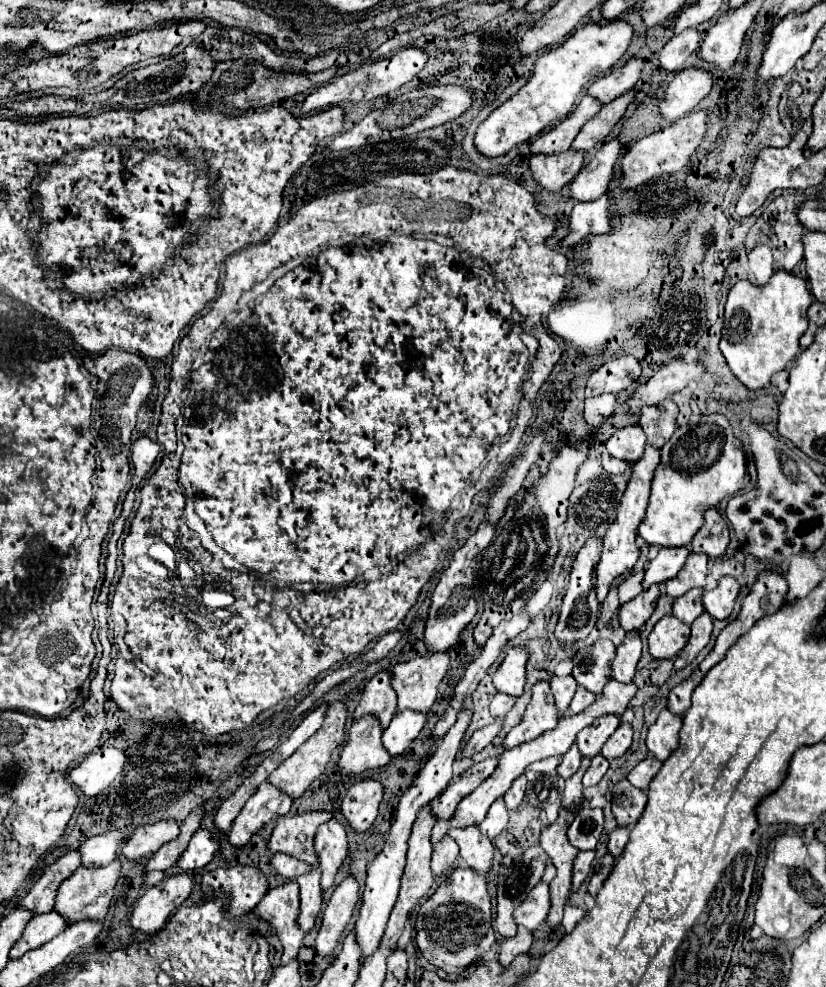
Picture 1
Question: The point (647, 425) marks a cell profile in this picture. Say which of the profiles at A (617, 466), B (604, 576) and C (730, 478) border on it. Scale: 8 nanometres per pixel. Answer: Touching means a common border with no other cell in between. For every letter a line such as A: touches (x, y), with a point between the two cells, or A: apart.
A: apart
B: touches (653, 446)
C: touches (669, 438)

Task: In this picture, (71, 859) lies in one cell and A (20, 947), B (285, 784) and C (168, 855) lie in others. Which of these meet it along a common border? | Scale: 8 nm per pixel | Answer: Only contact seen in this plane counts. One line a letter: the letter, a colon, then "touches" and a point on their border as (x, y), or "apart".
A: touches (42, 913)
B: apart
C: apart

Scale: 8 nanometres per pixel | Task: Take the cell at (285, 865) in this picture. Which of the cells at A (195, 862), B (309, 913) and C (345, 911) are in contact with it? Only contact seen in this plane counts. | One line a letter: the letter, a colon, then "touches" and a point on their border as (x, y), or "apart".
A: apart
B: touches (304, 873)
C: apart

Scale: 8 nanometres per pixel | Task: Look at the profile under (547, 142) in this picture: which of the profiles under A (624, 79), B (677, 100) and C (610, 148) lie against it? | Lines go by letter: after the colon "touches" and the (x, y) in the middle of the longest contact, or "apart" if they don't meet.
A: touches (594, 96)
B: apart
C: apart

